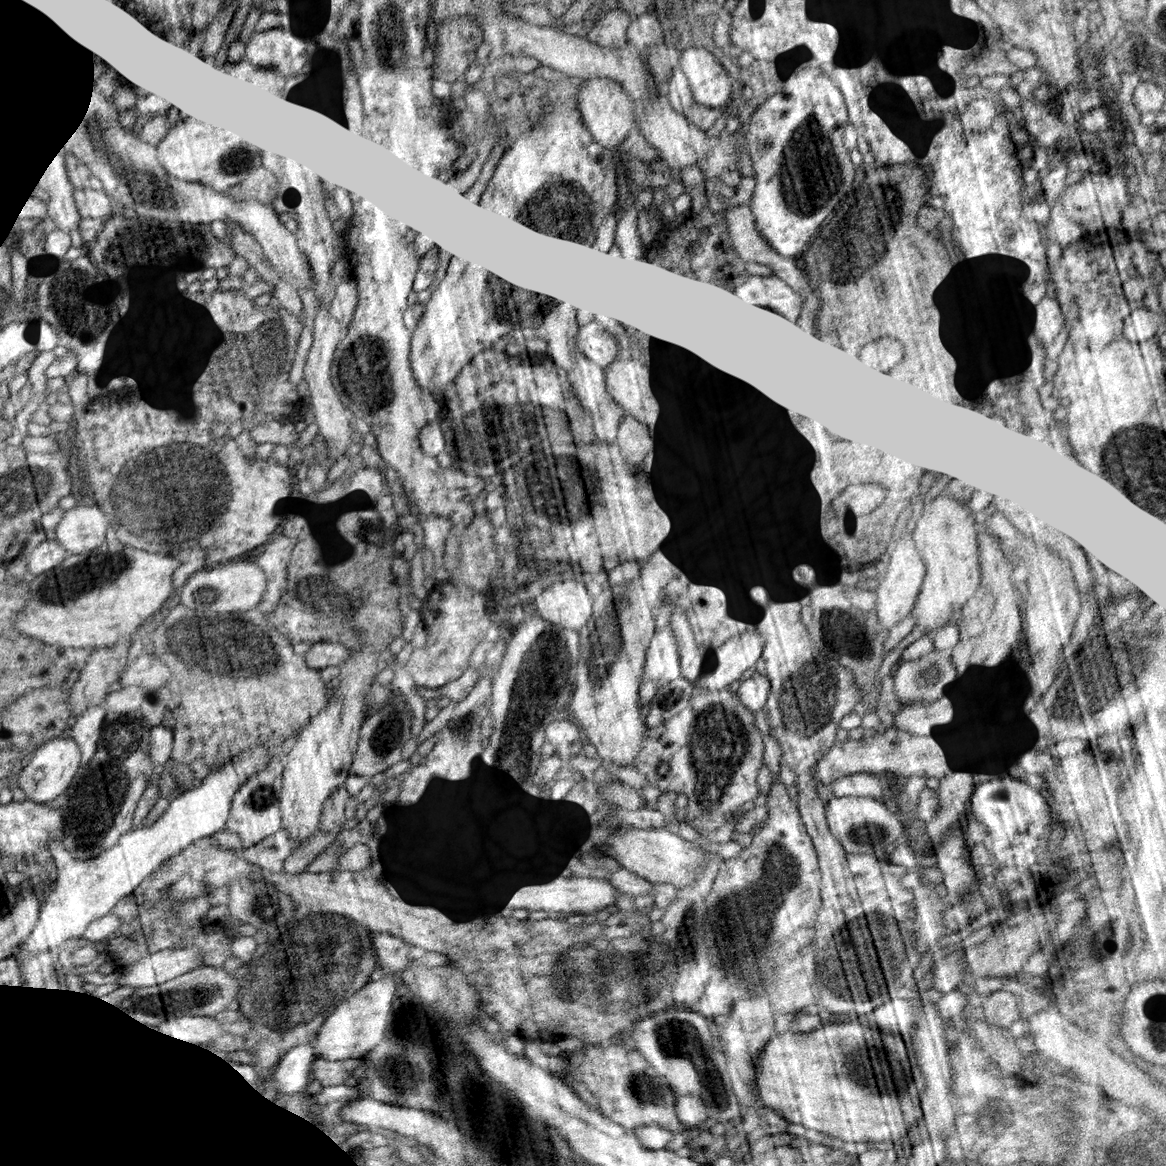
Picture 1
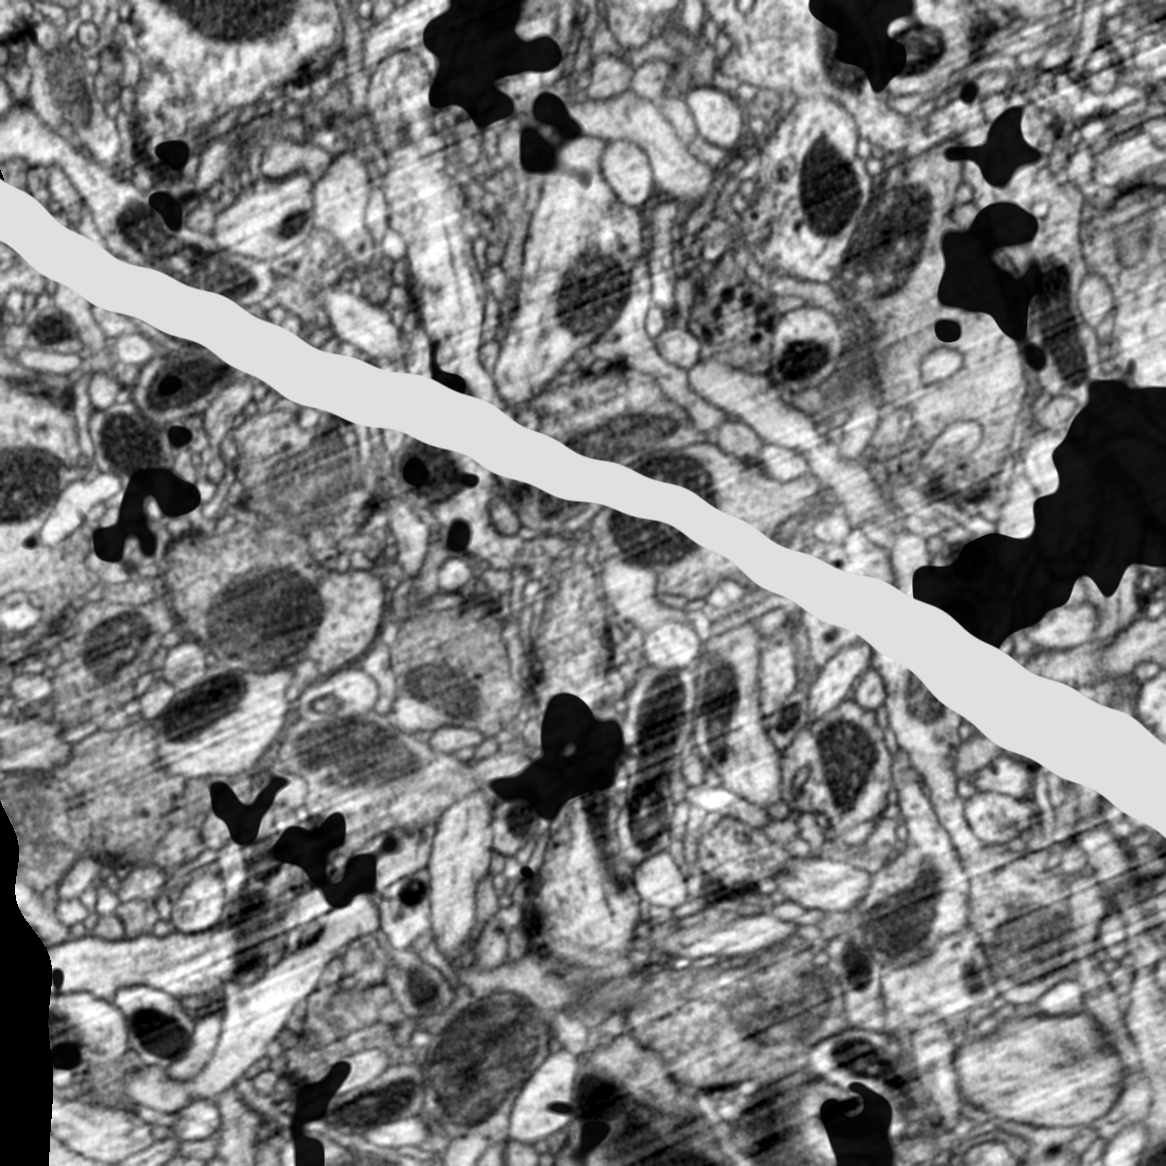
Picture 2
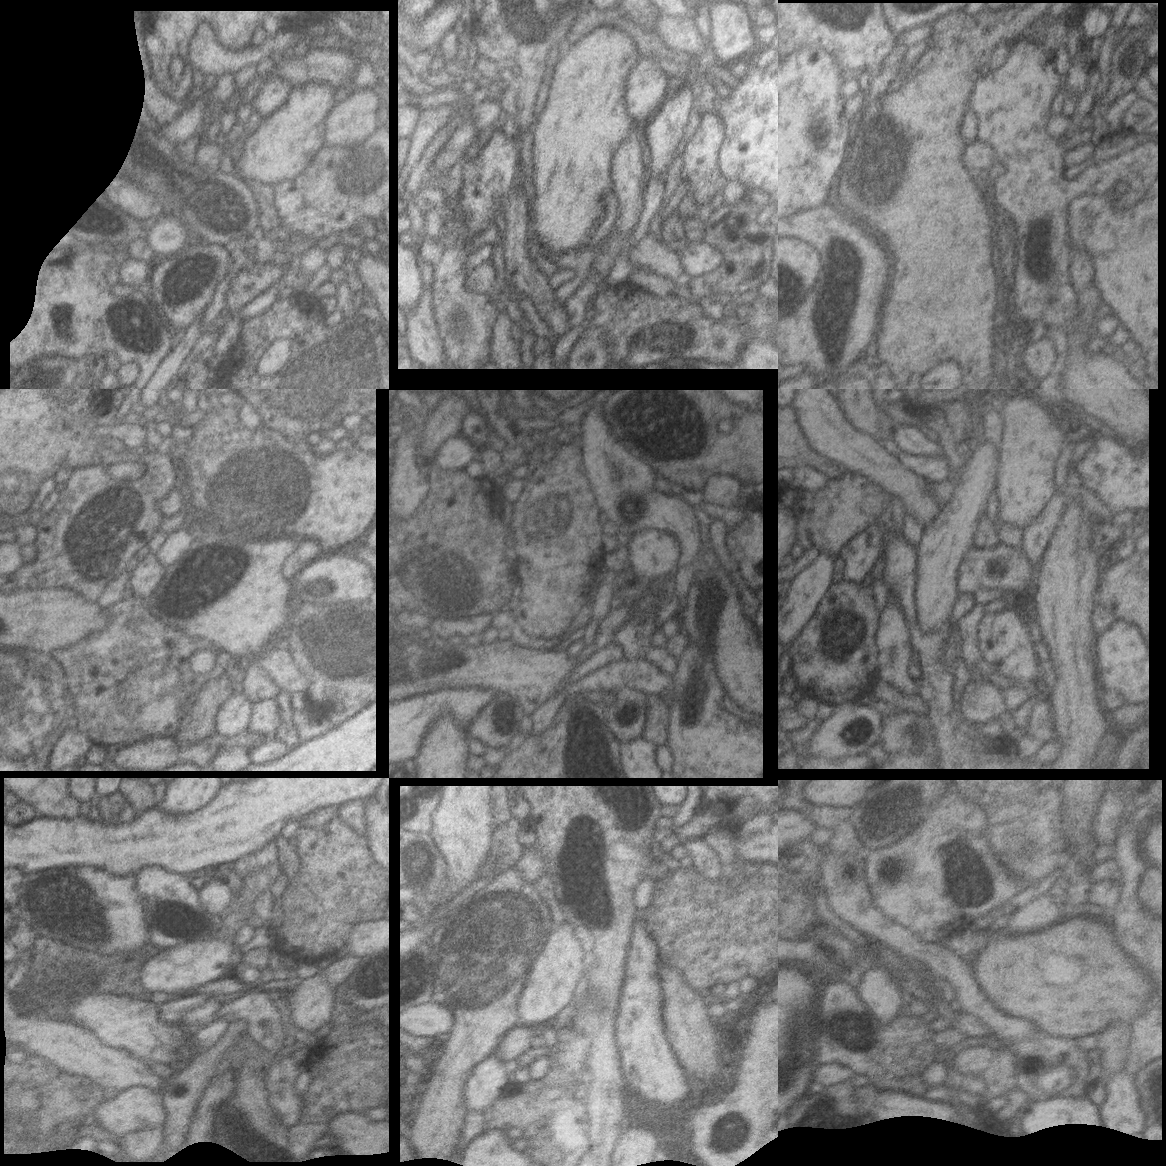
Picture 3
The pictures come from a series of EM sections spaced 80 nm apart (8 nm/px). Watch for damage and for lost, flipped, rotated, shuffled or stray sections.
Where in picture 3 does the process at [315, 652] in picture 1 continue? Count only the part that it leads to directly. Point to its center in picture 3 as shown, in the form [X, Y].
[447, 628]

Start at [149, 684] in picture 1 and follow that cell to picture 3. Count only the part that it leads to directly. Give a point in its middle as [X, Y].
[279, 664]

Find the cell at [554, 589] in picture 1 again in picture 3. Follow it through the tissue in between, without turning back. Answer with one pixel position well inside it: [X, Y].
[654, 554]

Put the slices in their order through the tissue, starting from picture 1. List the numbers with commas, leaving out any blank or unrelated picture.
1, 2, 3

